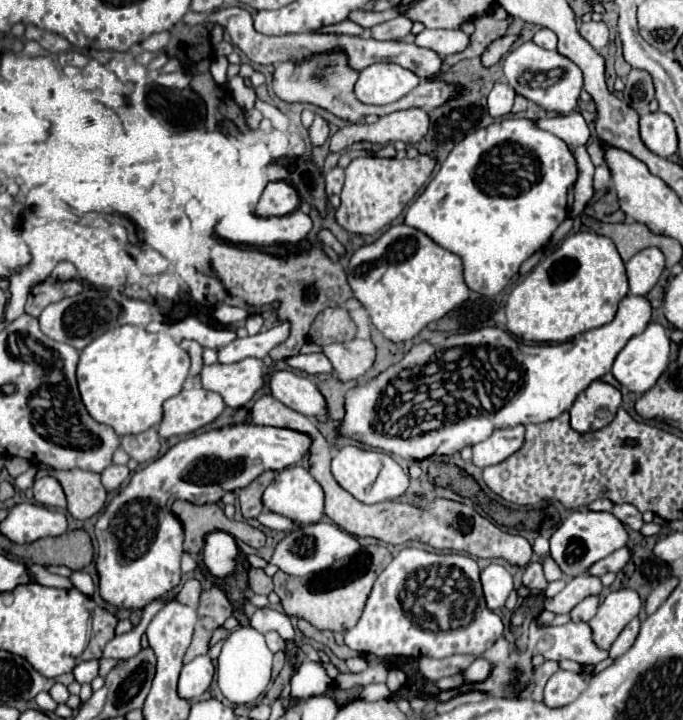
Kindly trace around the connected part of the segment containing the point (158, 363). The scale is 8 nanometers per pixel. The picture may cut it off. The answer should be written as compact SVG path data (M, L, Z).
M119 326L101 336L97 336L85 350L77 365L77 384L81 400L91 418L99 424L111 426L119 436L139 434L161 422L163 402L181 392L183 382L189 374L189 356L183 352L171 336L151 334L141 326Z

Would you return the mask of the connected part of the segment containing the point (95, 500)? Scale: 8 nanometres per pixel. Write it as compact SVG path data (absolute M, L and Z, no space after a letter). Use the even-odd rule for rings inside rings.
M67 470L67 472L47 472L53 474L65 490L67 510L77 520L87 520L97 514L107 500L107 490L101 484L101 476L85 470Z

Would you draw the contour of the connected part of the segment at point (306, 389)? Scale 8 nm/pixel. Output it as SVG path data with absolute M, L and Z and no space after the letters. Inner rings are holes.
M275 370L269 376L269 390L285 406L305 416L327 420L325 398L309 378L297 376L289 370Z

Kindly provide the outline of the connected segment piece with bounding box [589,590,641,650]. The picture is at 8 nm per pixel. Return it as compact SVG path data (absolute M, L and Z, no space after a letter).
M635 590L611 592L599 606L595 618L589 620L593 642L599 648L609 650L609 646L615 642L621 630L639 614L639 610L641 610L641 600Z

